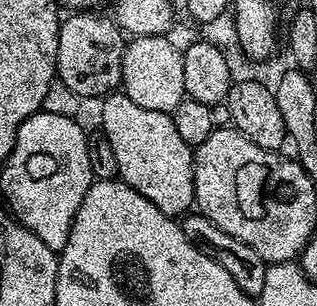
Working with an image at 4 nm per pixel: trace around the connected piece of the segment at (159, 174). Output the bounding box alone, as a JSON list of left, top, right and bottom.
[99,92,194,216]

